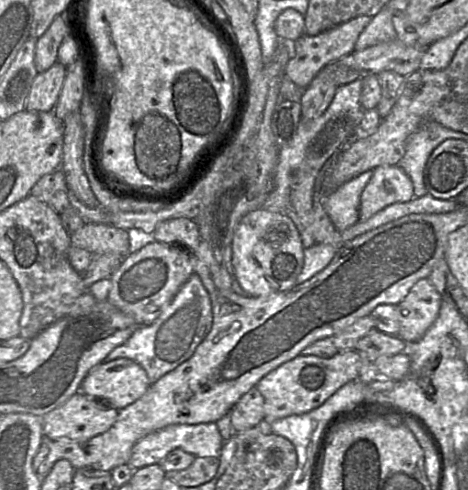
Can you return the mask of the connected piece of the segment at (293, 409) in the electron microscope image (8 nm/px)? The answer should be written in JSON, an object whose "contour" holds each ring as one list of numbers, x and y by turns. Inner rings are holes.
{"contour":[[355,349,339,351,331,358,300,354,266,374,257,383,256,387,264,398,263,421,272,423,280,418,309,412,366,371,377,371,384,378,401,381,410,369,410,362,410,357,406,353,380,356,374,361,368,361]]}

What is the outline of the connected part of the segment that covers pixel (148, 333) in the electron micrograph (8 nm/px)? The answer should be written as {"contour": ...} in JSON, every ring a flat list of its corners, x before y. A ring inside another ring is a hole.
{"contour":[[193,273,152,324,136,329,125,343,114,348,103,361,131,359,143,367,153,384,194,354,197,346,210,332,212,324,209,294,200,277]]}

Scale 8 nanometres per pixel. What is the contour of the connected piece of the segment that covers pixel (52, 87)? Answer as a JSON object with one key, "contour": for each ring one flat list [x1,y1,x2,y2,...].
{"contour":[[56,62,48,70,38,73,26,100,28,111,53,111,66,76,66,67]]}

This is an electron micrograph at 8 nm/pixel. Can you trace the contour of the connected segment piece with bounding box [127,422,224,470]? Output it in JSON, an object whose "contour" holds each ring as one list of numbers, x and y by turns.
{"contour":[[215,422,199,424,171,424,162,429,147,434,135,443,131,457,127,463,133,470,158,464,171,451,181,449,195,457,220,457,224,440]]}

